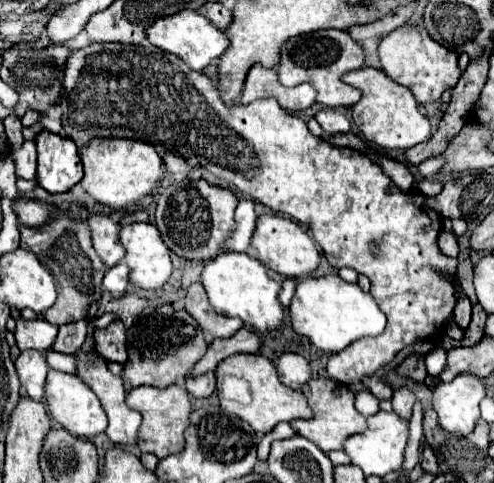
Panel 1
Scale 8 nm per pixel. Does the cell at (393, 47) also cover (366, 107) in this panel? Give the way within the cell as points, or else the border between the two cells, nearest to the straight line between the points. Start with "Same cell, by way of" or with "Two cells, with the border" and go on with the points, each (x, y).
Two cells, with the border (381, 69), (392, 81), (410, 89), (419, 105)

